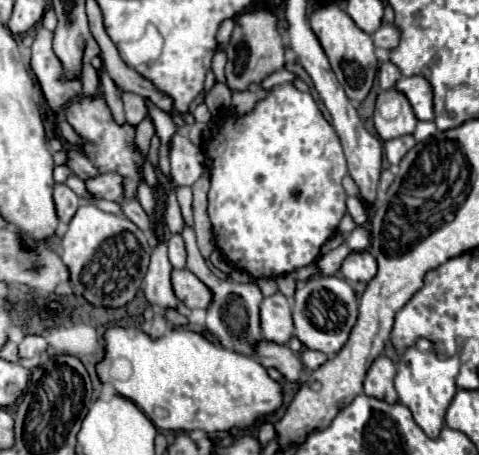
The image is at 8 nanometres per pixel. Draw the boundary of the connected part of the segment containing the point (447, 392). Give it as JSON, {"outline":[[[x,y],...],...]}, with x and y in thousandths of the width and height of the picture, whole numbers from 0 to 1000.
{"outline":[[[877,743],[864,760],[835,778],[827,800],[823,853],[843,892],[856,897],[868,932],[898,958],[910,963],[927,936],[927,905],[939,892],[939,879],[952,866],[952,826],[956,826],[960,791],[956,778],[944,787],[914,787],[906,756],[889,743]]]}

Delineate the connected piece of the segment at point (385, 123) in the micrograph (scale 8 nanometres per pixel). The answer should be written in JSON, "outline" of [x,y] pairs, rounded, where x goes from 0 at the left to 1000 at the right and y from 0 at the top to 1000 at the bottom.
{"outline":[[[814,193],[789,207],[781,242],[781,277],[802,312],[843,295],[860,295],[868,268],[873,264],[864,255],[864,242],[839,202]]]}

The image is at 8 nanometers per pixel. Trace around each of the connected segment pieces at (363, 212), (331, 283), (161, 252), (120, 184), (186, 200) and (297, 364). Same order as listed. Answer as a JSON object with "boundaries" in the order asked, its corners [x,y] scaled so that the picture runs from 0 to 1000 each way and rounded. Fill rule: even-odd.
{"boundaries":[[[[731,431],[722,440],[722,453],[727,453],[727,470],[735,475],[735,484],[752,497],[752,492],[764,492],[768,488],[768,462],[760,453],[760,444],[743,431]]],[[[651,607],[622,629],[610,673],[614,734],[639,765],[668,769],[676,778],[701,778],[722,756],[747,699],[747,659],[739,637],[706,607]]],[[[334,523],[317,549],[317,571],[301,611],[301,642],[317,673],[367,677],[372,655],[363,651],[355,607],[359,607],[359,580],[351,571],[347,523]]],[[[242,378],[209,382],[192,396],[180,396],[180,413],[188,426],[200,435],[221,435],[221,440],[251,440],[259,431],[259,396]]],[[[380,409],[367,418],[376,457],[380,457],[380,475],[392,488],[392,497],[401,497],[401,418],[392,409]]],[[[543,747],[530,760],[526,787],[539,800],[547,800],[551,809],[576,809],[576,813],[585,813],[585,822],[601,840],[622,840],[626,822],[635,818],[635,804],[630,804],[622,778],[614,778],[601,760],[585,760],[585,756],[572,756],[572,752]]]]}

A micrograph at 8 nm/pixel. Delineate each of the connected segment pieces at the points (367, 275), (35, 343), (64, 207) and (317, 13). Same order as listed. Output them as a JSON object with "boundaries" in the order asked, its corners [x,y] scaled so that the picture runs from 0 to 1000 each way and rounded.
{"boundaries":[[[[735,554],[710,589],[710,602],[739,620],[772,620],[789,598],[789,576],[772,554]]],[[[54,738],[42,752],[42,800],[50,809],[75,809],[100,769],[100,756],[88,738]]],[[[117,404],[113,409],[113,448],[117,448],[117,470],[121,470],[125,488],[142,492],[167,453],[167,435],[138,404]]],[[[685,9],[685,13],[672,13],[672,18],[656,22],[651,35],[647,35],[647,57],[668,88],[706,180],[722,198],[722,211],[735,215],[735,220],[756,224],[777,193],[785,145],[789,145],[789,132],[781,123],[777,79],[764,75],[760,66],[752,66],[739,53],[739,44],[701,9]]]]}

